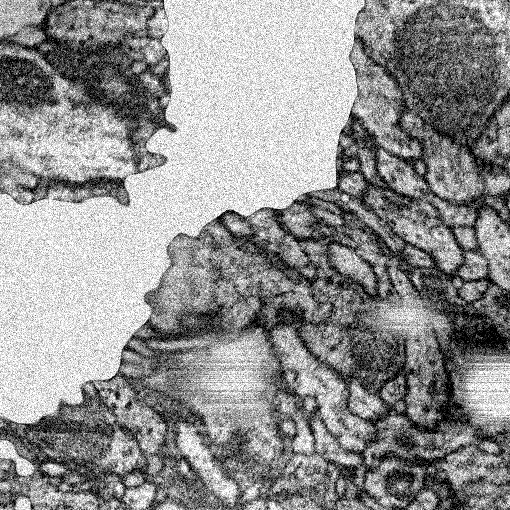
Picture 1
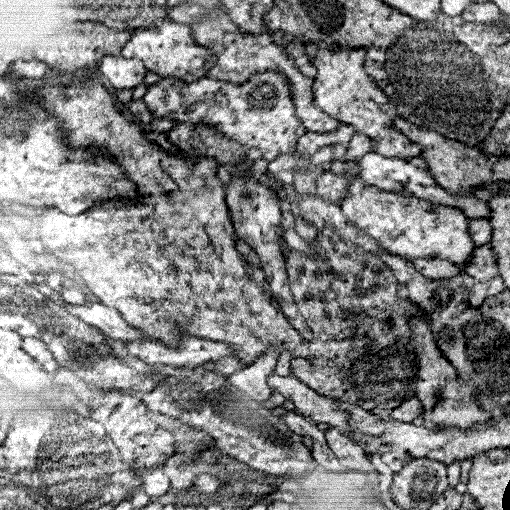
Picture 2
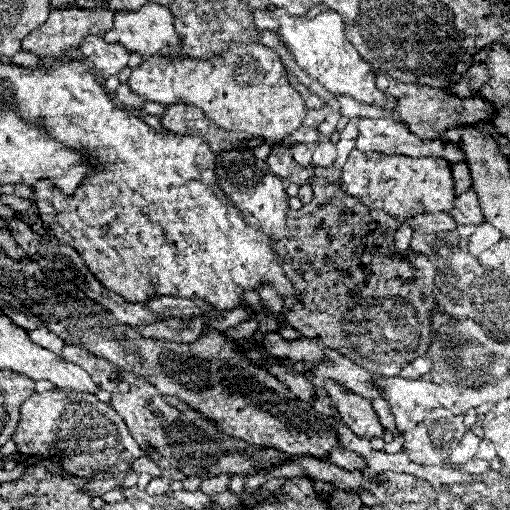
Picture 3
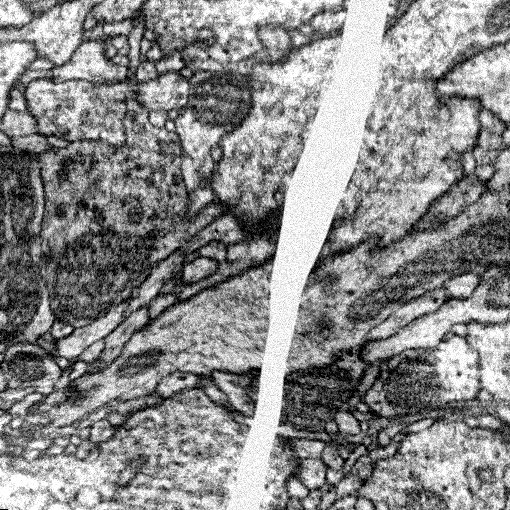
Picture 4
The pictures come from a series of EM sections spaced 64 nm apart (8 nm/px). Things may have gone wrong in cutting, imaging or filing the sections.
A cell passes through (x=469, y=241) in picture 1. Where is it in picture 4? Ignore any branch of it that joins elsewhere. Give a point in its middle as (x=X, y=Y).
(x=16, y=101)

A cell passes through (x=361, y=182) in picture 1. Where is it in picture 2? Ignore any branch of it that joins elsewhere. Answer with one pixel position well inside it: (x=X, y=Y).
(x=330, y=187)

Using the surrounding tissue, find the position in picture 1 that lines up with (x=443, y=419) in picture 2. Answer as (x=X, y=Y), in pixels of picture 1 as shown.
(x=426, y=406)

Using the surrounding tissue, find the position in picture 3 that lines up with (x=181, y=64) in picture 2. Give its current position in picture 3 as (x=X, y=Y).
(x=166, y=48)

